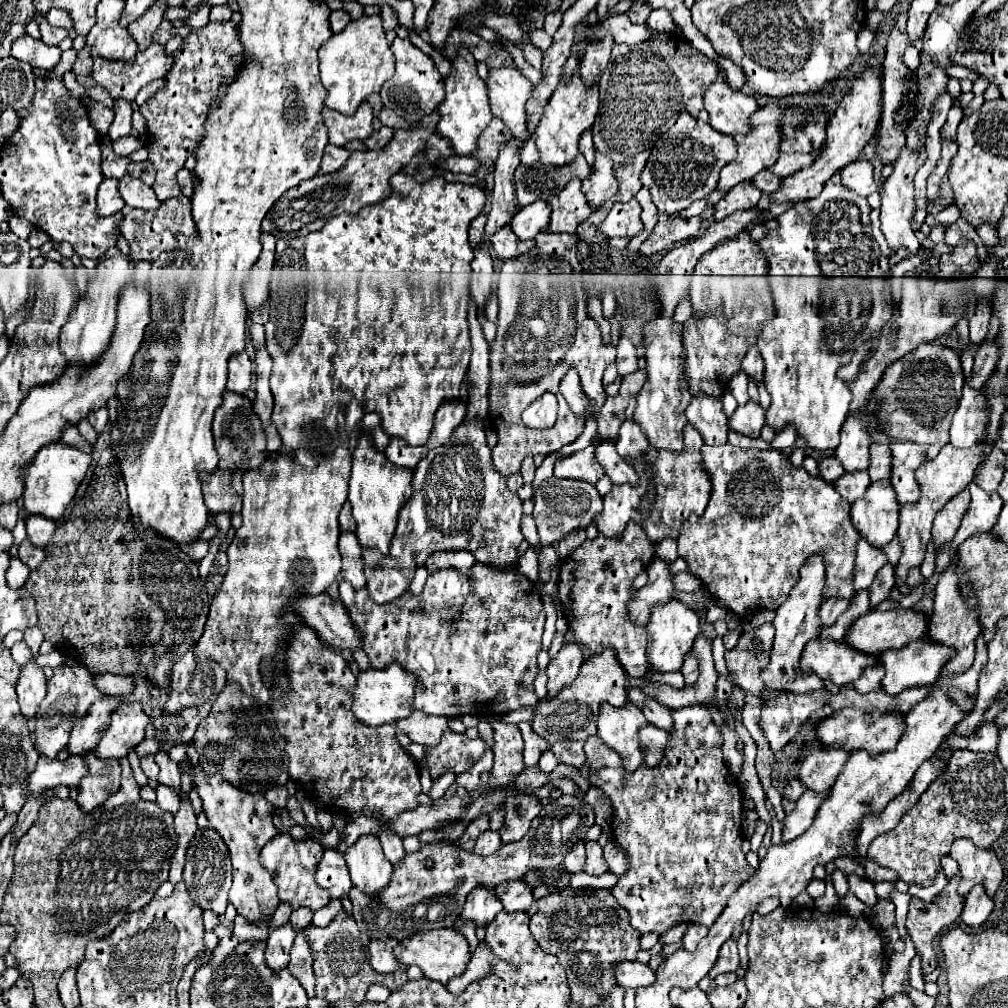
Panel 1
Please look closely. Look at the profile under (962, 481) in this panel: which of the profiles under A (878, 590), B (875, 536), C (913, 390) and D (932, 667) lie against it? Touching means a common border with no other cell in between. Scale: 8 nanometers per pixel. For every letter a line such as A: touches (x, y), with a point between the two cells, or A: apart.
A: touches (894, 574)
B: touches (898, 519)
C: touches (938, 451)
D: apart

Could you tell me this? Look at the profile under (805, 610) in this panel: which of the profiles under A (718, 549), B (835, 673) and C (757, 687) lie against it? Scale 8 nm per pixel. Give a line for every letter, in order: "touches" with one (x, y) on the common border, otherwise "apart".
A: touches (799, 576)
B: touches (800, 661)
C: touches (770, 656)

